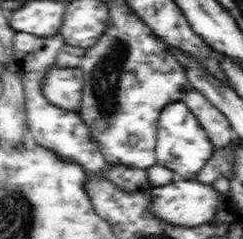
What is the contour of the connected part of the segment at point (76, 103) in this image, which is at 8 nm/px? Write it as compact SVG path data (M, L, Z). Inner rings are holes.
M79 67L50 68L42 80L42 93L58 108L78 111L82 106L83 72Z

